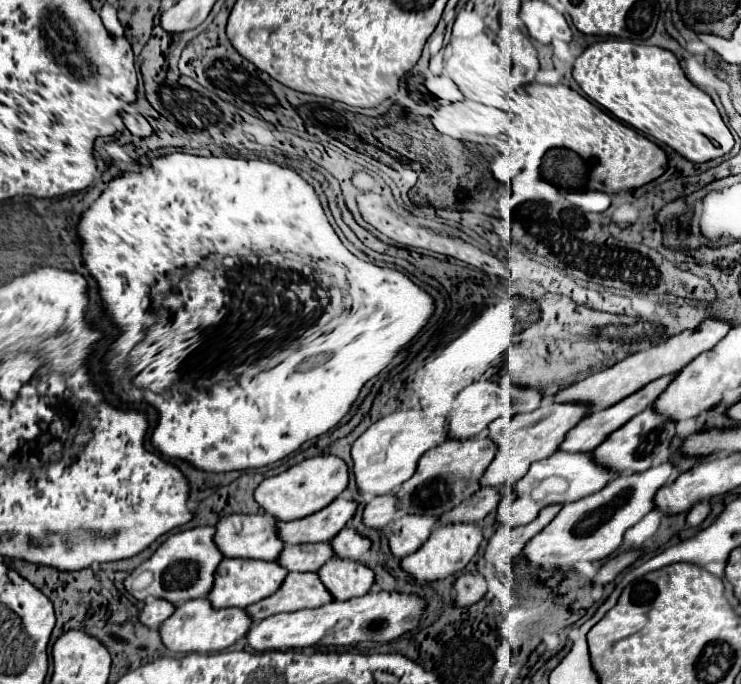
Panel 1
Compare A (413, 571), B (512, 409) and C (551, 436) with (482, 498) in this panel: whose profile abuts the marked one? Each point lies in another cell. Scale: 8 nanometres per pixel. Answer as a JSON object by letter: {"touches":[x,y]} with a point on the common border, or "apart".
{"A":{"touches":[459,522]},"B":"apart","C":{"touches":[492,486]}}

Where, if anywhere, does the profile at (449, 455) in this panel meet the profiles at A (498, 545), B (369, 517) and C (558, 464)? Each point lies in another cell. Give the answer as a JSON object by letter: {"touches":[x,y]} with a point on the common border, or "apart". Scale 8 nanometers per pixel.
{"A":"apart","B":{"touches":[395,500]},"C":"apart"}

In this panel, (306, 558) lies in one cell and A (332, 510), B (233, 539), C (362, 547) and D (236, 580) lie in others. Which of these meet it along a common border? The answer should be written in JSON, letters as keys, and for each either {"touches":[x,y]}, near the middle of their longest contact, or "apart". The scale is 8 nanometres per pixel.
{"A":{"touches":[306,543]},"B":{"touches":[280,552]},"C":{"touches":[332,549]},"D":{"touches":[281,566]}}

